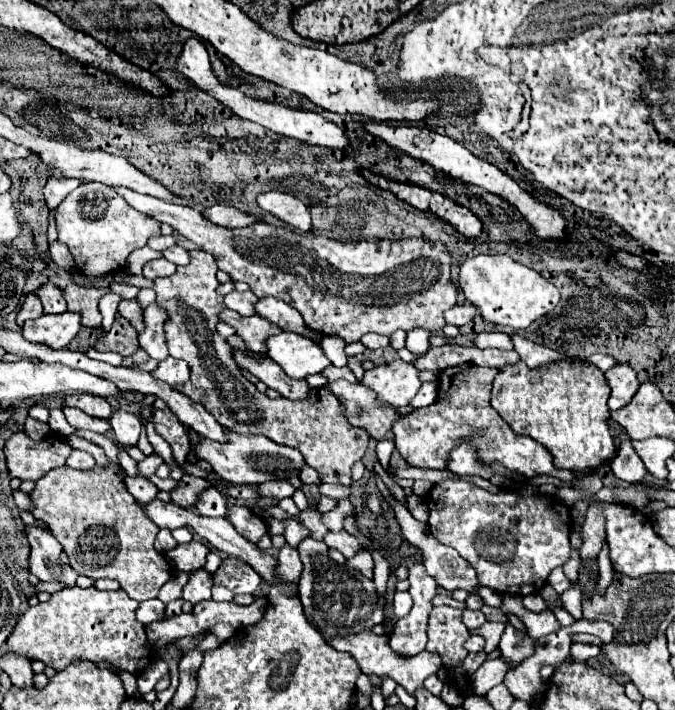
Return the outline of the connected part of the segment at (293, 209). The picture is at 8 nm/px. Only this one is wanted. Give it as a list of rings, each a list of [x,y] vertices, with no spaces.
[[[265,191],[257,197],[257,203],[263,211],[279,217],[281,221],[285,221],[287,225],[291,225],[295,231],[299,233],[307,233],[311,231],[311,217],[309,217],[309,209],[307,205],[283,191]]]

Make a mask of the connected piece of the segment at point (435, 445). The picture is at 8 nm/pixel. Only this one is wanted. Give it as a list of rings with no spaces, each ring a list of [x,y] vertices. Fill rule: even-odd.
[[[463,363],[457,367],[447,367],[439,375],[439,399],[429,407],[417,409],[409,415],[403,415],[399,423],[395,423],[395,445],[401,457],[411,467],[429,467],[429,469],[445,469],[447,453],[461,443],[463,437],[477,433],[469,445],[479,447],[479,455],[489,465],[505,465],[507,469],[519,471],[525,477],[537,475],[553,475],[565,481],[575,481],[575,475],[569,469],[557,469],[553,463],[553,455],[535,439],[515,435],[511,427],[499,417],[499,413],[491,407],[491,383],[497,375],[493,367],[479,367],[473,363]]]

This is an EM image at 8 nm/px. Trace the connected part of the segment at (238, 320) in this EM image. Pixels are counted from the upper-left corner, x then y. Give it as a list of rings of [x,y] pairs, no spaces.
[[[231,309],[223,311],[221,321],[233,325],[237,329],[237,335],[241,335],[243,341],[249,345],[249,349],[255,353],[267,351],[267,345],[265,345],[267,337],[283,333],[283,329],[279,329],[275,323],[271,323],[259,315],[241,317],[241,315],[235,315],[235,311],[231,311]]]

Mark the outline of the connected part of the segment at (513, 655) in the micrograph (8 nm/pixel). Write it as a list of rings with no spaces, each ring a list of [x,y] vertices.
[[[507,623],[507,629],[501,635],[499,643],[501,659],[509,665],[509,669],[515,669],[517,665],[521,665],[521,661],[525,661],[535,653],[535,645],[537,645],[535,639],[531,639],[523,631],[517,631],[511,623]]]

